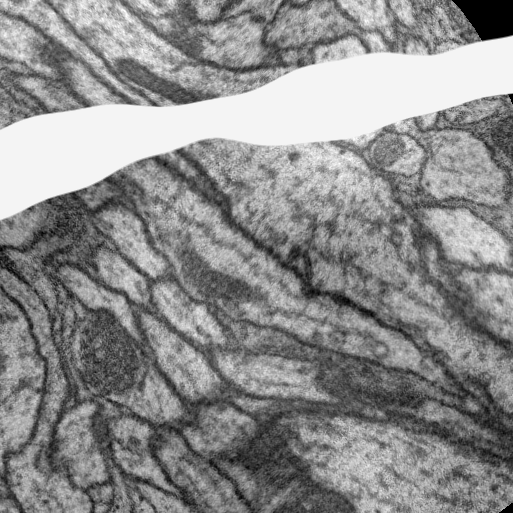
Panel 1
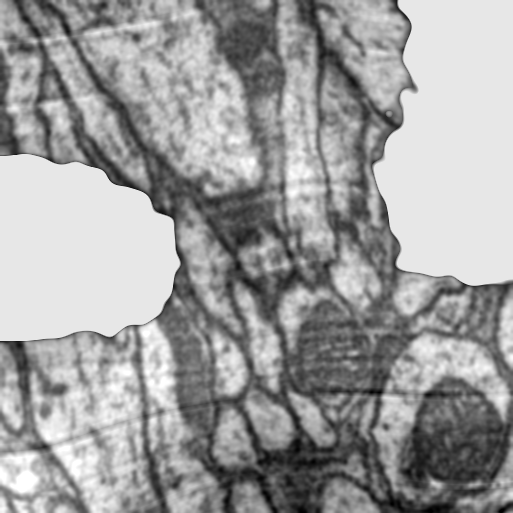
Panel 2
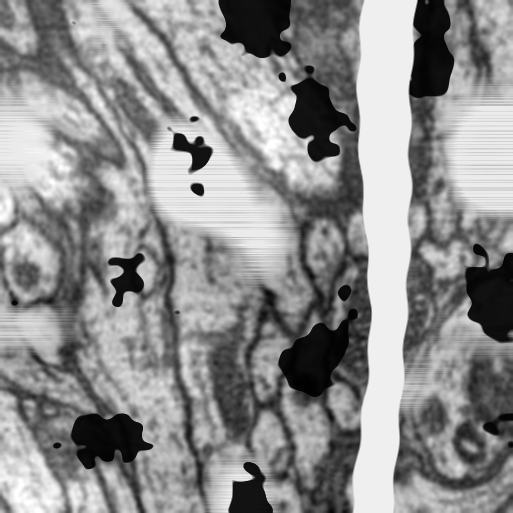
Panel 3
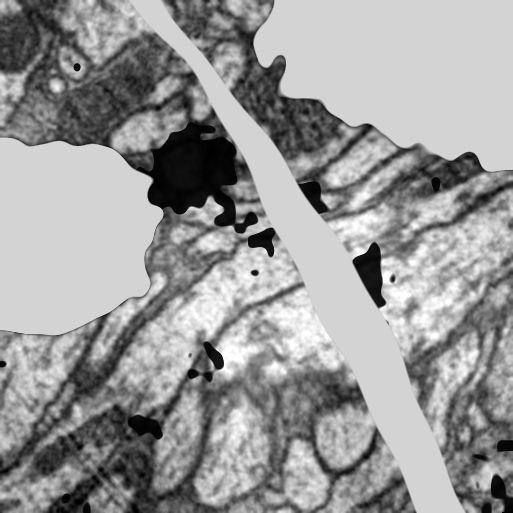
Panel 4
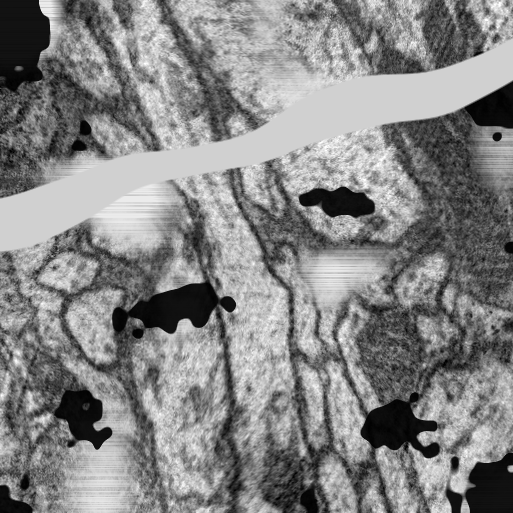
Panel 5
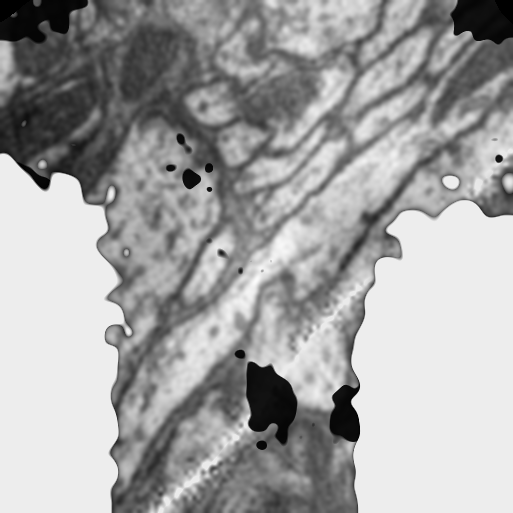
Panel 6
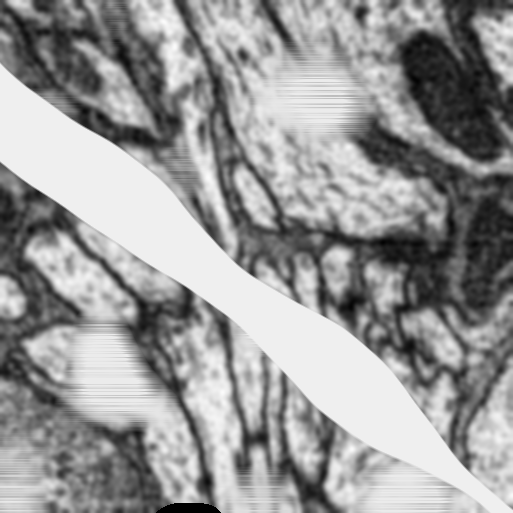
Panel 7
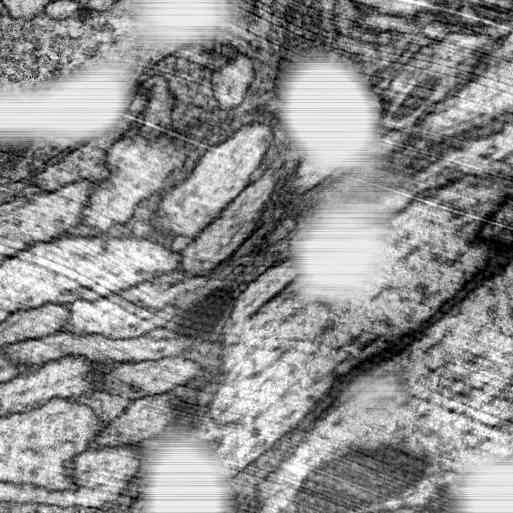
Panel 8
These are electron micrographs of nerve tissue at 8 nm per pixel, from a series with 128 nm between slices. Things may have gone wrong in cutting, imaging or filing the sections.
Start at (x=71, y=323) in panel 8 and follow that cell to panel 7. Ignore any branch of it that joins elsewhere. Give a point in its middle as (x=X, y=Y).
(x=247, y=358)

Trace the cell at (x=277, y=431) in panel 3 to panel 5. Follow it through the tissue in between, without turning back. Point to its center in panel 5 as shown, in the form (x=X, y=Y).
(x=341, y=492)

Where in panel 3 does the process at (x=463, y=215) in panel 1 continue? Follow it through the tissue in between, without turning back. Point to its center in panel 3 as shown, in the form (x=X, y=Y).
(x=52, y=166)

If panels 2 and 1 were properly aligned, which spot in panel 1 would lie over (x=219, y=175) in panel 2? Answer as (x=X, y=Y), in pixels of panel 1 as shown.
(x=265, y=425)

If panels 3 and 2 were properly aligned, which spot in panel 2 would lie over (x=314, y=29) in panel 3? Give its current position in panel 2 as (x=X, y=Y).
(x=257, y=32)

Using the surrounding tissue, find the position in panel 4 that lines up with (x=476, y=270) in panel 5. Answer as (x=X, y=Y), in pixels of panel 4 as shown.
(x=160, y=70)

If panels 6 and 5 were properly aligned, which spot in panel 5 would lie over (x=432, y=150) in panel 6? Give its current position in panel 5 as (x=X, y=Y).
(x=253, y=482)

